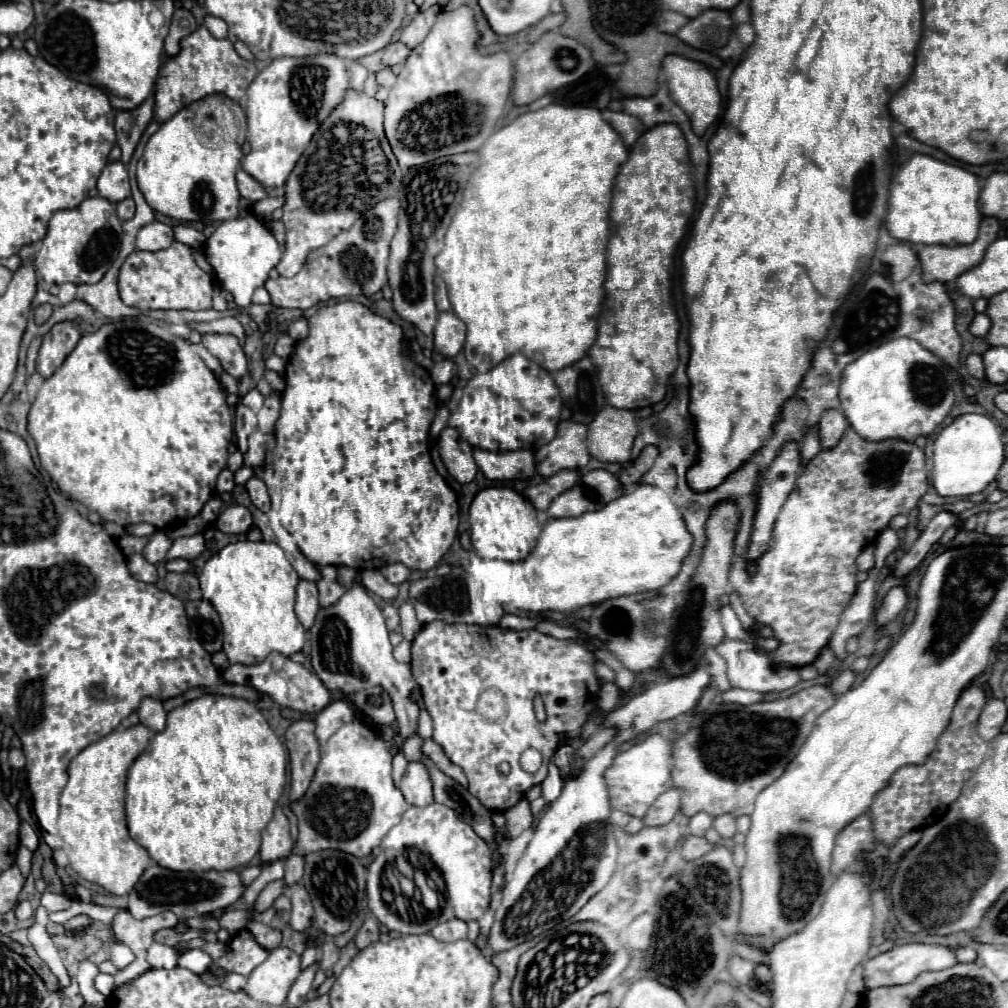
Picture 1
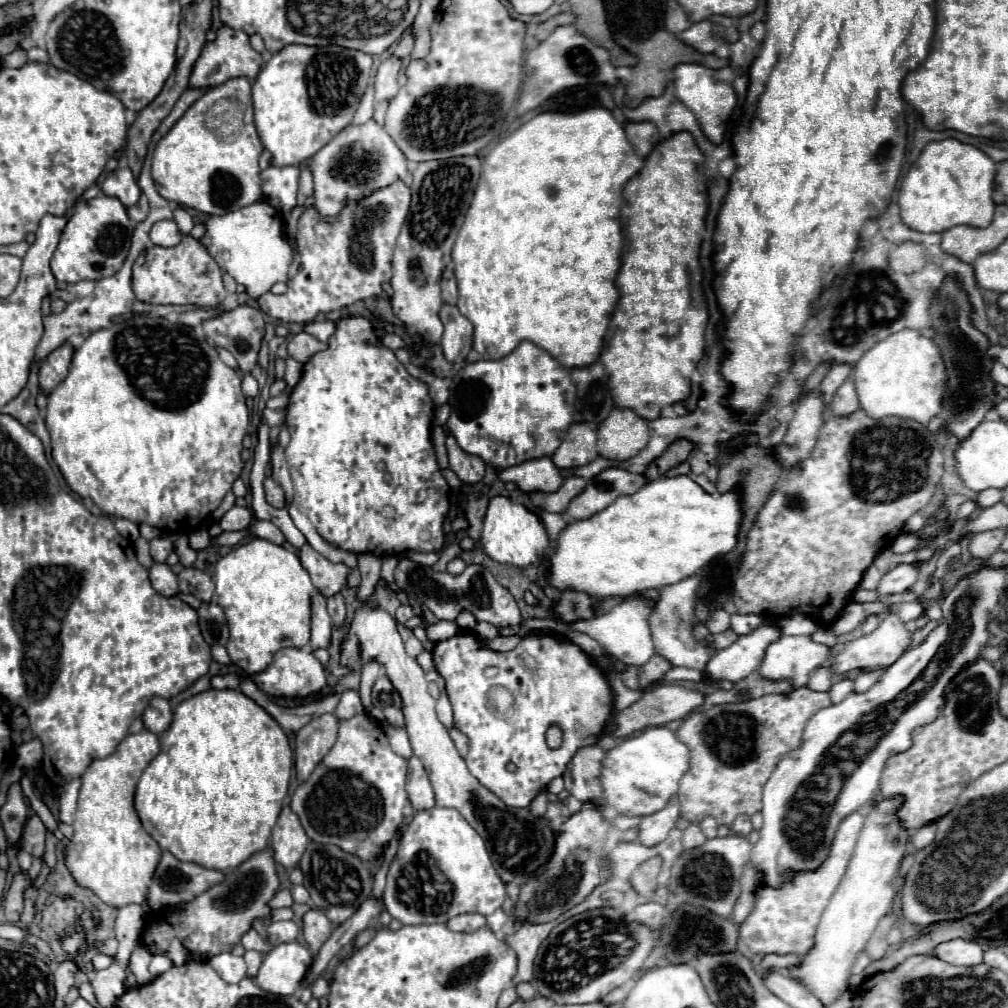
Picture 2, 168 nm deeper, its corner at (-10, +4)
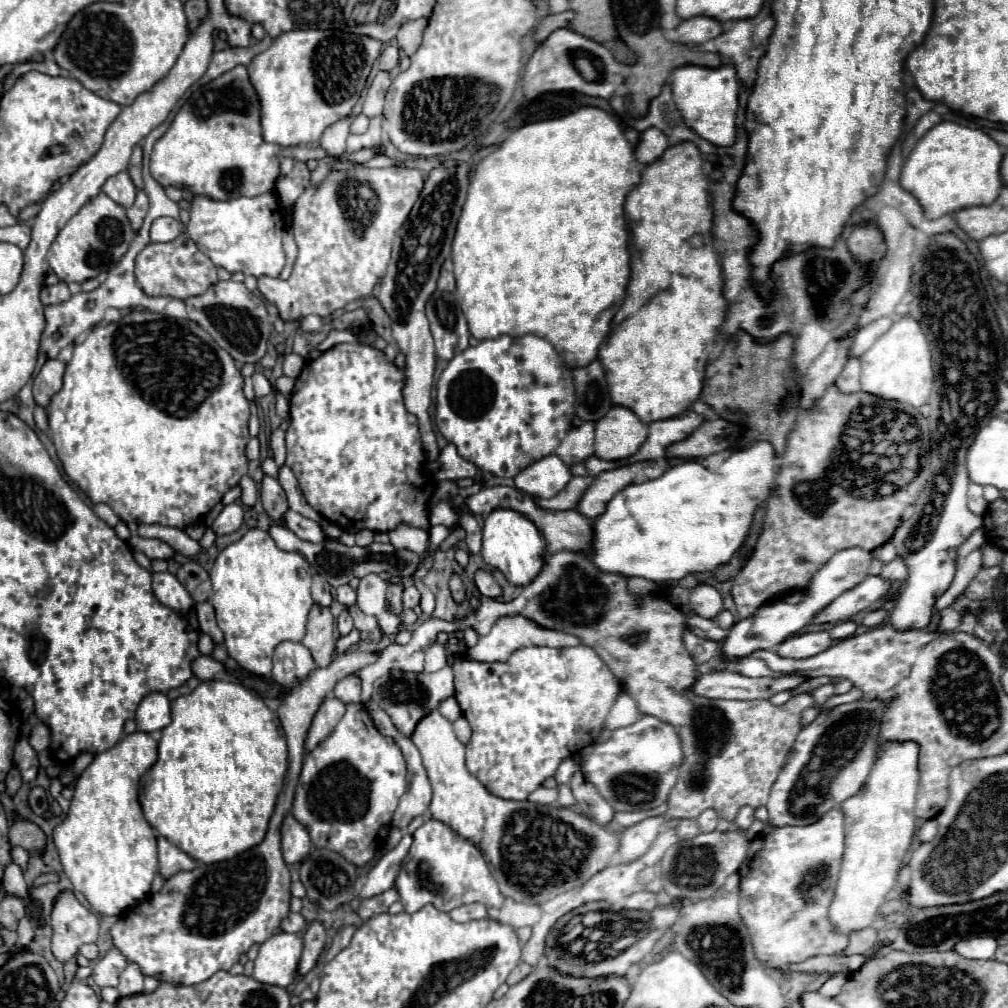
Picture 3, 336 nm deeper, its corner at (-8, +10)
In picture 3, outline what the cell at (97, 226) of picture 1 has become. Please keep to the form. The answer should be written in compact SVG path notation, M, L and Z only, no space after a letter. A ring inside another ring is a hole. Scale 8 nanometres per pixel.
M97 194L95 200L89 200L57 234L55 242L47 252L47 262L57 278L65 284L85 282L89 278L99 276L101 272L109 272L113 264L121 260L127 248L133 242L133 228L125 214L125 208L113 202L107 194Z

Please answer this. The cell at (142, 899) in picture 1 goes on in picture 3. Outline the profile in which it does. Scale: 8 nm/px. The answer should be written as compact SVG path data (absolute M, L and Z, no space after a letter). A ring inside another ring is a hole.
M163 836L157 838L157 844L159 844L159 872L163 874L163 878L169 878L181 870L193 870L197 866L193 858L189 858L183 850L173 846Z

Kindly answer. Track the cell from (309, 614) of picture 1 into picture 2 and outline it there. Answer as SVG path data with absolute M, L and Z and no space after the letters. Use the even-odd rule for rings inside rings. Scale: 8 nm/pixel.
M323 594L311 598L311 648L327 648L331 638L331 616L327 614Z

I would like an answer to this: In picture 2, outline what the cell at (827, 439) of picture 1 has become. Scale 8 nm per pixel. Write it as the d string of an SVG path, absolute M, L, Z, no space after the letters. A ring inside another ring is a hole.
M843 382L841 388L835 392L833 396L833 404L831 404L831 414L835 416L847 416L853 414L855 410L859 410L859 400L857 400L857 392L853 382Z

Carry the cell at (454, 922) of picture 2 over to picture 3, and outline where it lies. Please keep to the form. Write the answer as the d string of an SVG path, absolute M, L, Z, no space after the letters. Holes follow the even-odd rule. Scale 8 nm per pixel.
M463 904L457 906L449 912L449 916L455 922L469 922L469 920L479 920L479 918L487 918L487 908L483 904Z

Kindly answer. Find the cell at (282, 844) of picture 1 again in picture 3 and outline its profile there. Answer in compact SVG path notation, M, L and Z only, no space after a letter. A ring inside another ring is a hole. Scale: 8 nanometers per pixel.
M291 814L285 816L281 826L281 850L287 864L301 862L311 850L311 840L307 830Z

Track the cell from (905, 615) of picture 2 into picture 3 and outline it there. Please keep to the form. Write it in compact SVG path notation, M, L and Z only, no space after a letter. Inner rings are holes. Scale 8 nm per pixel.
M979 528L979 530L975 530L975 532L969 536L967 542L963 542L963 544L955 550L957 574L955 574L955 580L953 580L953 584L949 586L949 590L937 600L935 610L949 608L949 606L965 592L965 588L969 586L969 582L979 574L979 570L983 568L983 564L981 564L981 552L983 552L985 542L987 542L985 532L983 532L983 528Z

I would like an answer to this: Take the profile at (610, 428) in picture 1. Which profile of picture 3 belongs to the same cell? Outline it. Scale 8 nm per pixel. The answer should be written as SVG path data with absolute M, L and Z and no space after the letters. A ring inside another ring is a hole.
M613 406L595 424L595 456L601 460L623 460L645 442L649 426L629 408Z

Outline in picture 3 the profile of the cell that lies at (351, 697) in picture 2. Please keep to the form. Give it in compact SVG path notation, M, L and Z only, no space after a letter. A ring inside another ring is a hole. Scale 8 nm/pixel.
M355 674L345 676L343 680L337 682L333 696L337 696L339 700L343 700L345 704L349 702L361 702L361 680L357 680Z

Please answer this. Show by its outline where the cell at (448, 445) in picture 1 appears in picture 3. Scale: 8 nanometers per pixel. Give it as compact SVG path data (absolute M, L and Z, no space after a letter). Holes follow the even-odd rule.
M447 444L439 454L441 470L435 474L437 480L459 480L459 478L473 478L477 474L475 464L463 460L457 454L457 448L453 444Z

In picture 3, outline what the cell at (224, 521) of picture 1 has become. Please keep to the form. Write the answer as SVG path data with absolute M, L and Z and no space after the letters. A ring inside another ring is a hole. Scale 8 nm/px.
M229 504L223 508L223 512L215 518L215 522L211 524L211 530L217 536L223 534L231 534L235 532L239 526L243 524L243 508L239 504Z

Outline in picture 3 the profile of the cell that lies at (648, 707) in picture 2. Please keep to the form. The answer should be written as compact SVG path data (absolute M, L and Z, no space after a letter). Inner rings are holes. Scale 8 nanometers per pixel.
M711 672L699 676L693 684L695 694L707 698L731 698L731 700L757 700L771 698L783 690L795 690L807 676L779 676L779 678L749 678L737 672Z

